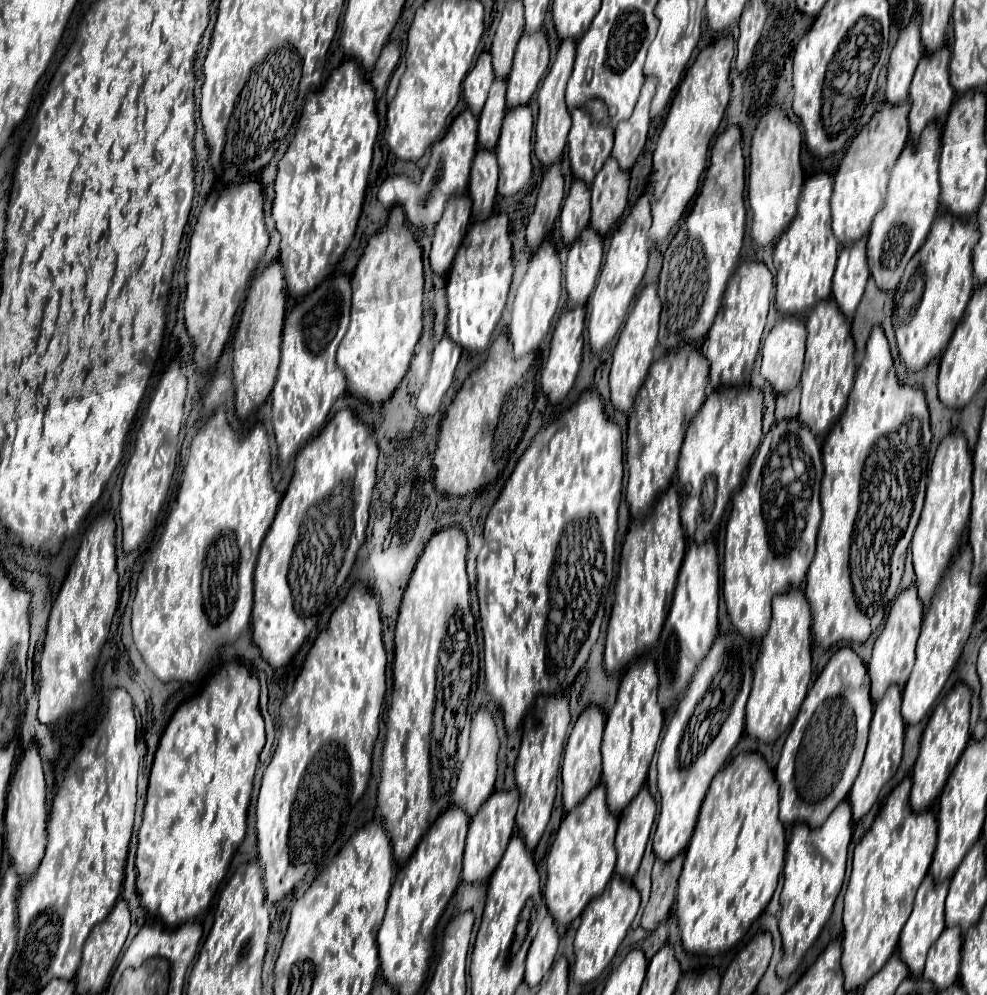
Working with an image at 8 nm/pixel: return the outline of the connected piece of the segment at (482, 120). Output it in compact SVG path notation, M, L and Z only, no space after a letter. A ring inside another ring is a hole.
M495 77L487 103L479 117L479 145L495 149L501 131L501 119L505 117L505 79Z

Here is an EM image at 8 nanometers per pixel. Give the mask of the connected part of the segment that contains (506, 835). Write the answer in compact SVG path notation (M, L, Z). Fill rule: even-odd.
M493 791L489 799L479 807L477 815L471 817L469 823L469 833L467 833L467 843L465 843L465 853L463 853L463 881L467 883L483 883L491 877L493 869L501 861L505 847L513 835L515 827L515 813L519 805L519 791Z

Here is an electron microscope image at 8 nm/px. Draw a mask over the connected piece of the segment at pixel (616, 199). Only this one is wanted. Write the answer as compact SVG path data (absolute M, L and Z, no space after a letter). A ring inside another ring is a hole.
M609 157L597 173L591 187L591 227L605 235L613 223L623 215L627 205L629 173L619 169L617 161Z

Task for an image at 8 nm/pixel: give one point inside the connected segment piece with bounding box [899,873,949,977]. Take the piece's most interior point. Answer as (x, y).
(926, 922)

